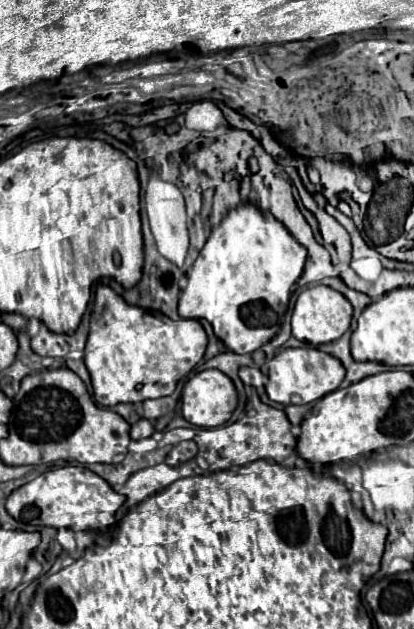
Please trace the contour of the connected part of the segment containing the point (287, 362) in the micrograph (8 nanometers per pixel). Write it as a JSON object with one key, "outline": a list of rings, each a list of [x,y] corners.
{"outline":[[[284,348],[268,362],[266,394],[270,396],[270,400],[284,406],[288,406],[294,396],[300,398],[300,404],[308,404],[338,390],[344,380],[344,374],[346,370],[342,362],[326,352],[320,352],[316,348]]]}

